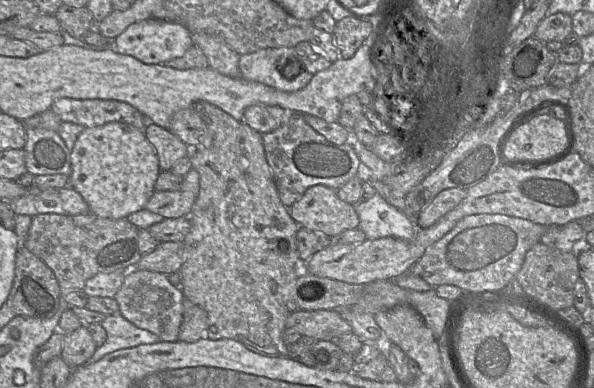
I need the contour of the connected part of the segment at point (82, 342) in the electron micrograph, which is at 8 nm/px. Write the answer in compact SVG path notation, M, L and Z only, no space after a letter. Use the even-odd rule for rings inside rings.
M86 326L64 334L61 358L72 369L88 362L96 351L92 336Z

